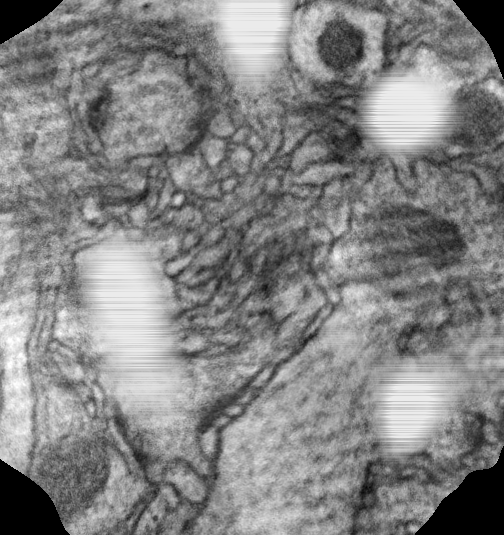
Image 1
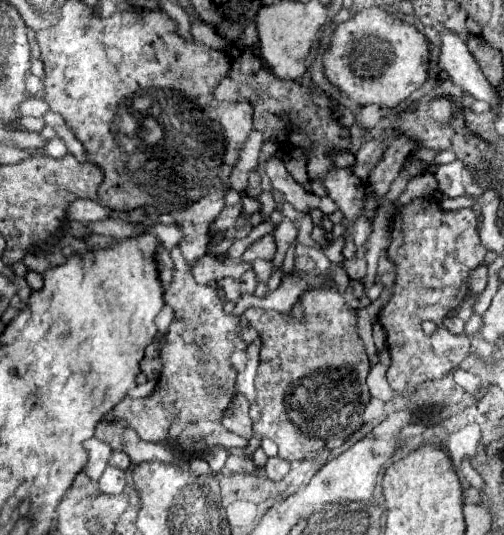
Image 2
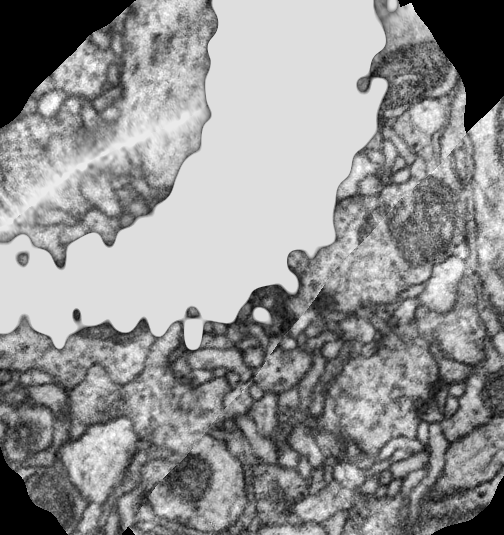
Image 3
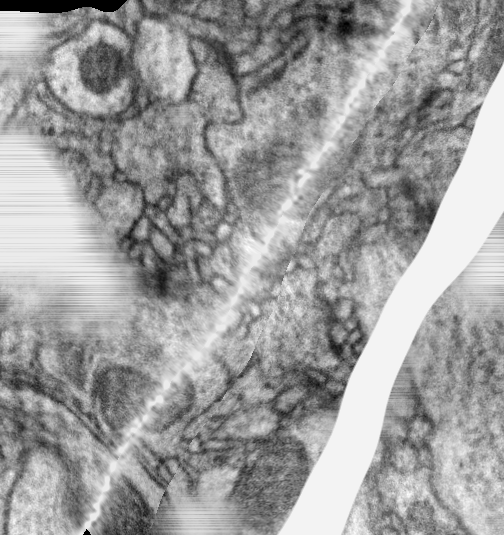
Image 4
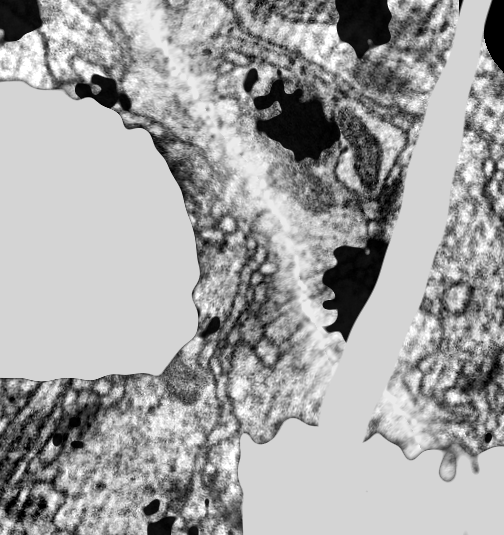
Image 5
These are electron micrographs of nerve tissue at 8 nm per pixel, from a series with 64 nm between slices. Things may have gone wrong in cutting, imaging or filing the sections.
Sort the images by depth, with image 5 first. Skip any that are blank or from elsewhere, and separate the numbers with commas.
5, 4, 3, 2, 1

